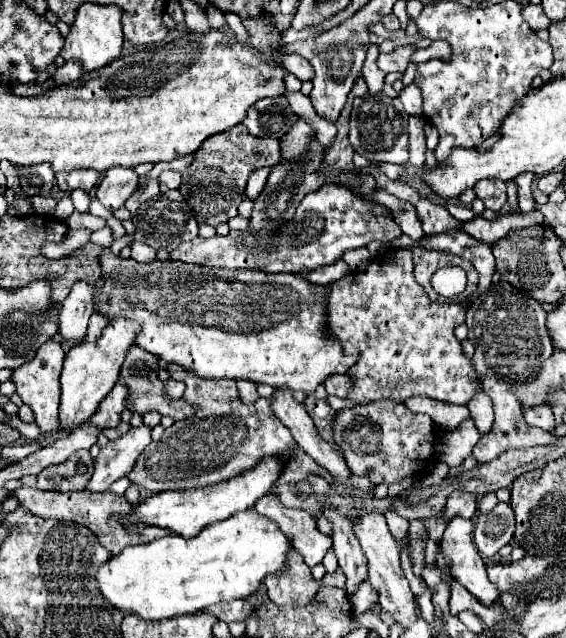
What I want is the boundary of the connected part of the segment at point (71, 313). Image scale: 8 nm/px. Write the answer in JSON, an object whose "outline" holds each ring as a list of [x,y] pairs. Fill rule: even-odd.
{"outline":[[[76,282],[72,292],[64,300],[60,308],[60,334],[64,340],[82,340],[86,336],[86,326],[90,316],[94,314],[94,284],[90,282]]]}

